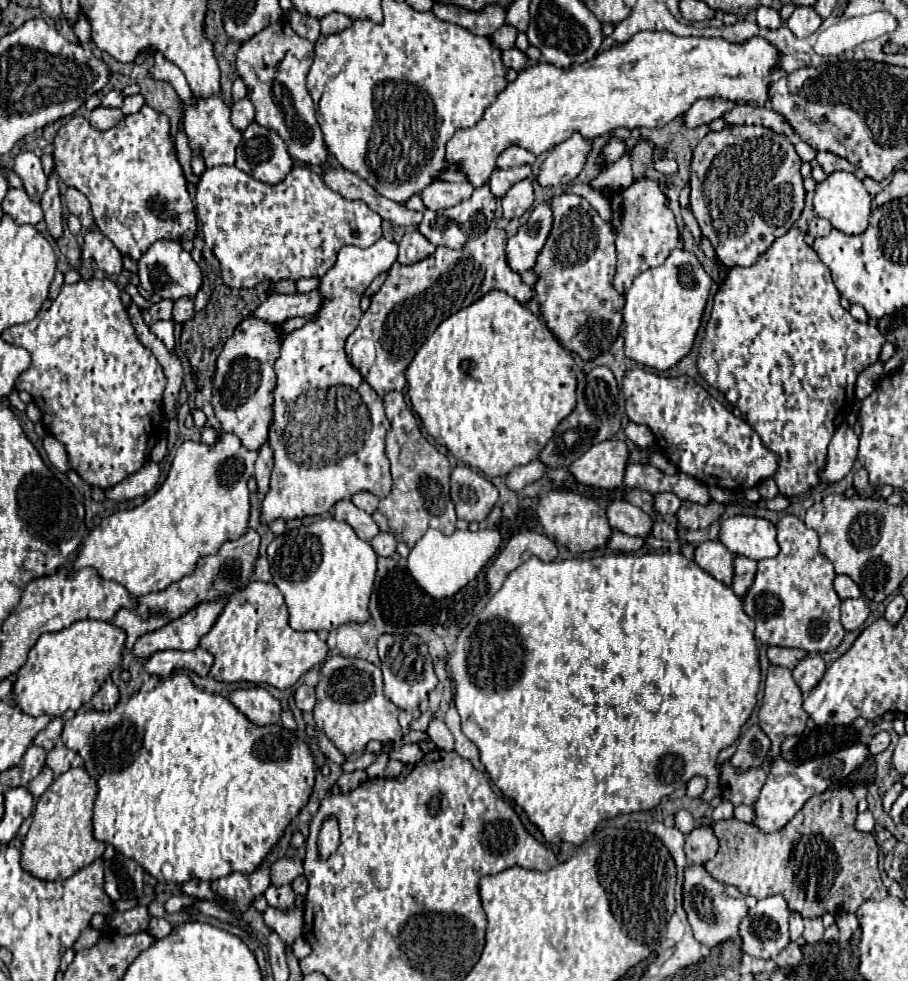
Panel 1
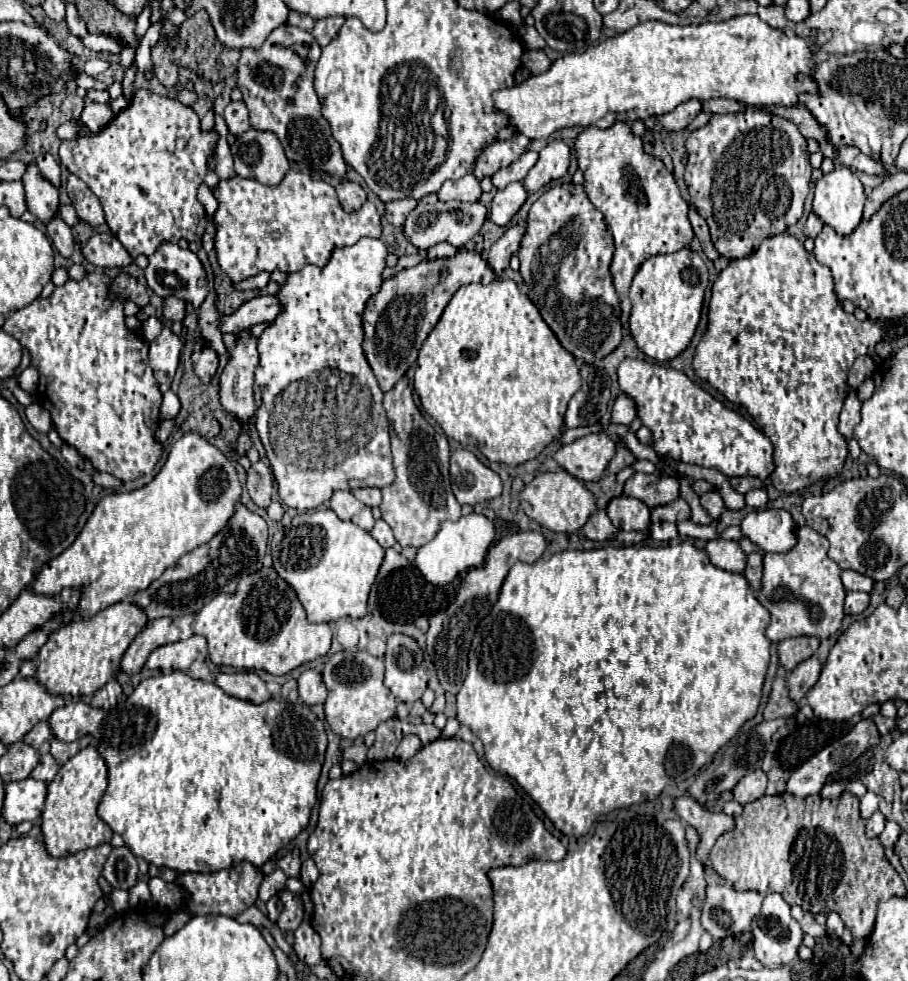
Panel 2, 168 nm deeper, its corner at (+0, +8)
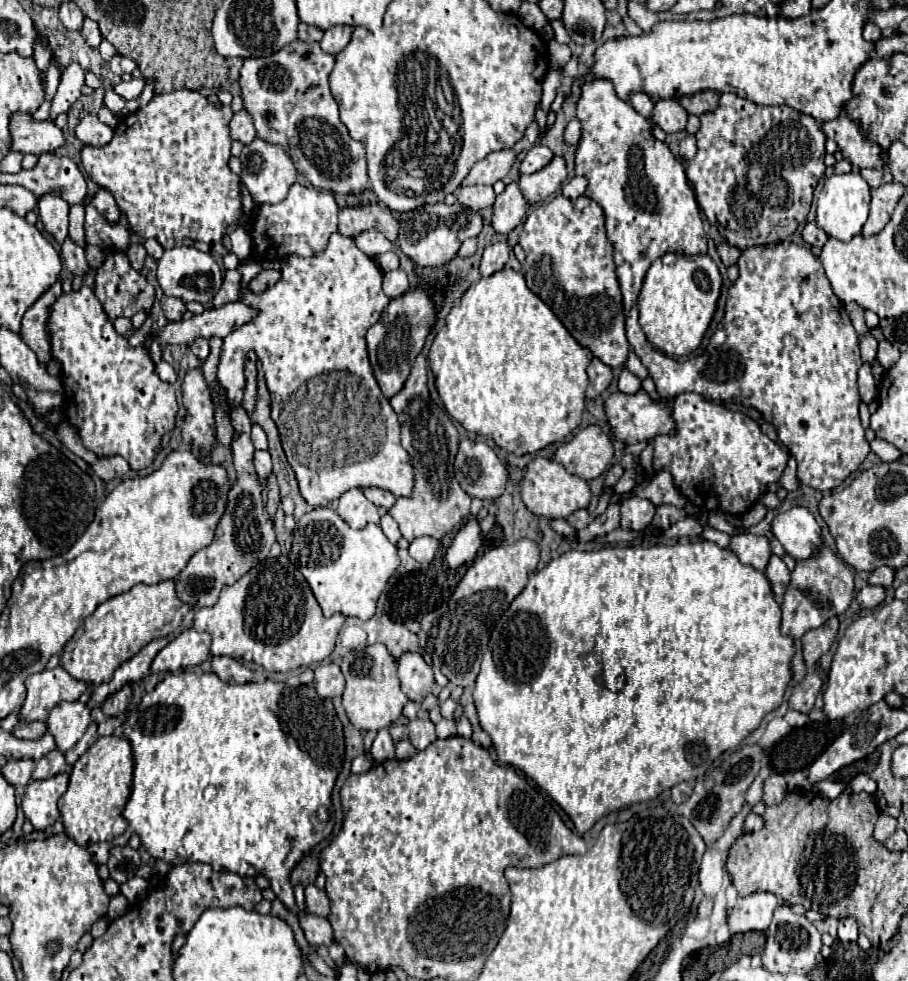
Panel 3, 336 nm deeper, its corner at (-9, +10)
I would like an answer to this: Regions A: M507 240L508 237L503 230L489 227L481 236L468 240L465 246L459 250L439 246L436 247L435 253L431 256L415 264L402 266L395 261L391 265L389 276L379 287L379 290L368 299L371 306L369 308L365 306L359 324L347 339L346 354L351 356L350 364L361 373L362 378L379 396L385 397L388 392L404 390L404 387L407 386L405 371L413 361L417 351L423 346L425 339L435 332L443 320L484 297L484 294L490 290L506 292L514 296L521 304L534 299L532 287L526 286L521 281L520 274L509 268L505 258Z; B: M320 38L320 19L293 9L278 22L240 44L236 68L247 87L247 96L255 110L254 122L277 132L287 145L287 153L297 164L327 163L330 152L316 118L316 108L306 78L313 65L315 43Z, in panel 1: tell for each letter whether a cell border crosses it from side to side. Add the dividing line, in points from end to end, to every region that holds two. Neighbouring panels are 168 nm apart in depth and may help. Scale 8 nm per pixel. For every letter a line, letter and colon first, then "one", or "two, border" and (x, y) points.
A: one
B: two, border (285, 16), (290, 27), (298, 35), (306, 37), (314, 43)

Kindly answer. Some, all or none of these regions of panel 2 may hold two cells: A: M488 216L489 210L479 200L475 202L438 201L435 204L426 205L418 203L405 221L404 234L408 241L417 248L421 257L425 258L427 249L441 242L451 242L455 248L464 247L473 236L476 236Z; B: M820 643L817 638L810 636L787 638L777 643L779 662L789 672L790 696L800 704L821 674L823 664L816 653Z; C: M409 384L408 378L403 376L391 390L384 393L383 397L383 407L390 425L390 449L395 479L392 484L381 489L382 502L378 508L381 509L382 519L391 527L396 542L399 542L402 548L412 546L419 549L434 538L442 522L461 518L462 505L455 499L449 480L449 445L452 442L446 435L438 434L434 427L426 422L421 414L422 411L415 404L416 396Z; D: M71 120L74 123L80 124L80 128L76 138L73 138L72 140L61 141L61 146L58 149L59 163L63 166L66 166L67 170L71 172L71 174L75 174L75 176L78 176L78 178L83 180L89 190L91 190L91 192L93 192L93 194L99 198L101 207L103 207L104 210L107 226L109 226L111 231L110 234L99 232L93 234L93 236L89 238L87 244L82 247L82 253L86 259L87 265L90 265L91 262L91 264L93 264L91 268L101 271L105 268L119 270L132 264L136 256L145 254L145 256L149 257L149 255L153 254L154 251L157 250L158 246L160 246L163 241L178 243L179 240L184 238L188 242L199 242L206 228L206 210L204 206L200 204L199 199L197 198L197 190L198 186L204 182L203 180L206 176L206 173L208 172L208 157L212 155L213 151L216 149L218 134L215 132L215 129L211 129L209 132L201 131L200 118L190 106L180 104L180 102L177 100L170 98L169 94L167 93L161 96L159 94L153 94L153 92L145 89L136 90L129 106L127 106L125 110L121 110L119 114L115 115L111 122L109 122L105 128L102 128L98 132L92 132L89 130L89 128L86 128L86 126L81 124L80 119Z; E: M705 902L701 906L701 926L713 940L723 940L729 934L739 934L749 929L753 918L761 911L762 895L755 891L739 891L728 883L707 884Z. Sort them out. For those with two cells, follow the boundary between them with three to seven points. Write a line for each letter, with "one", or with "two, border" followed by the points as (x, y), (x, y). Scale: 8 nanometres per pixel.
A: one
B: two, border (816, 653), (803, 659), (789, 672)
C: one
D: two, border (111, 233), (122, 245), (134, 258)
E: one

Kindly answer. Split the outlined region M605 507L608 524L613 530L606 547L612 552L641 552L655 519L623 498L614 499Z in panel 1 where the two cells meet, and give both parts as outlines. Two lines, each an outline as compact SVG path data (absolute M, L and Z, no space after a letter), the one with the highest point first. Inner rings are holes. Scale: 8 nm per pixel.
M614 499L605 507L608 524L611 525L613 531L617 530L627 536L641 538L648 536L652 531L651 527L655 519L627 500Z
M615 530L609 537L606 547L611 549L612 552L636 553L643 550L645 542L646 537L627 536L627 534Z

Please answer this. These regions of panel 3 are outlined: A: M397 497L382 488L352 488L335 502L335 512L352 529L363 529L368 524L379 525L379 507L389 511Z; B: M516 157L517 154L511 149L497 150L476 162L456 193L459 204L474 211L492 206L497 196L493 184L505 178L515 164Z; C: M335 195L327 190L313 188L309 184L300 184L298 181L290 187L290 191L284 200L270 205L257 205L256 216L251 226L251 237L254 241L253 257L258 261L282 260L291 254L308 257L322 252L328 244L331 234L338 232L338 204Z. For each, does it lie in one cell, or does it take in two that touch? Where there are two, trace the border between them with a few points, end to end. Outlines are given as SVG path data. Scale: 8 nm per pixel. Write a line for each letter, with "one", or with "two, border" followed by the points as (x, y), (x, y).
A: two, border (363, 489), (362, 493), (378, 507)
B: two, border (492, 185), (477, 184), (461, 187)
C: one

